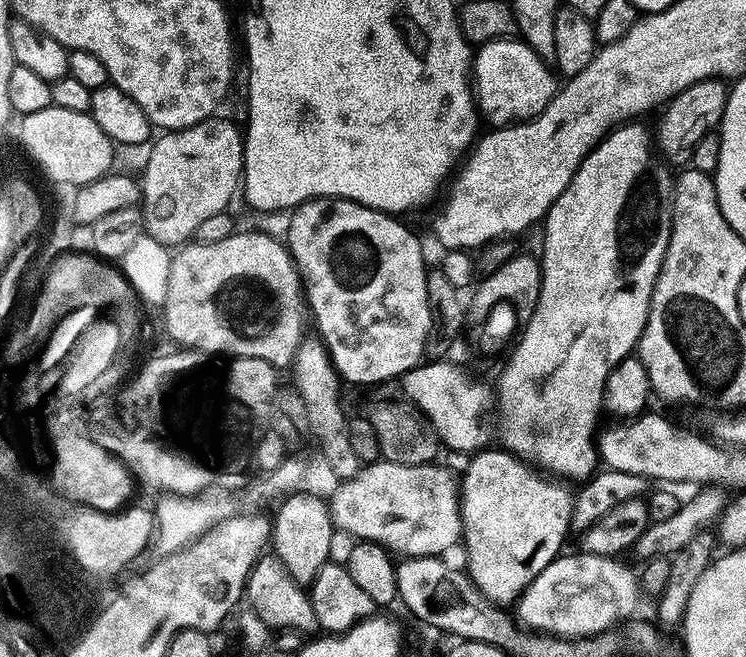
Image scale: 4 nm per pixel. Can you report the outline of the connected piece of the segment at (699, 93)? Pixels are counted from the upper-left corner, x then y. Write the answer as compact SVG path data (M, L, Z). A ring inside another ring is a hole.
M715 79L698 82L669 100L662 112L664 117L660 120L660 129L655 129L654 132L659 155L672 166L691 165L698 142L702 142L702 138L706 138L723 125L729 95L729 85L725 81Z

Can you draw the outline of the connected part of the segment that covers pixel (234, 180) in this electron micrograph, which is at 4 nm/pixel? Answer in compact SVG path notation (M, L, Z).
M213 118L181 132L166 132L151 145L148 165L142 175L142 211L147 235L162 243L169 250L184 246L198 234L198 226L204 225L214 214L222 214L233 206L232 199L238 196L244 178L245 133L228 120Z

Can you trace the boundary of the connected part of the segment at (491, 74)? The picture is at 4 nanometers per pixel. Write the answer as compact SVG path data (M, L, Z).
M520 38L483 45L474 56L474 91L478 111L487 123L488 120L492 123L493 129L507 128L509 124L519 124L525 120L533 120L535 116L541 116L546 106L550 106L550 102L556 97L556 80L558 81L557 73Z

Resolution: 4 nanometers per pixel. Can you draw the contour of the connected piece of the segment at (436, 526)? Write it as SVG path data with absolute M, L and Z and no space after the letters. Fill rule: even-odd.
M379 462L380 464L370 463L363 469L363 472L353 480L343 481L339 485L340 489L337 490L333 496L330 496L330 507L332 510L332 520L341 533L344 532L348 536L356 536L357 541L367 542L370 544L381 544L382 547L387 548L393 554L399 554L404 558L415 558L418 556L435 556L437 558L447 557L448 551L451 548L461 547L464 537L464 513L462 511L462 484L448 468L440 468L436 464L423 464L422 466L406 466L405 464L389 464L387 462Z

